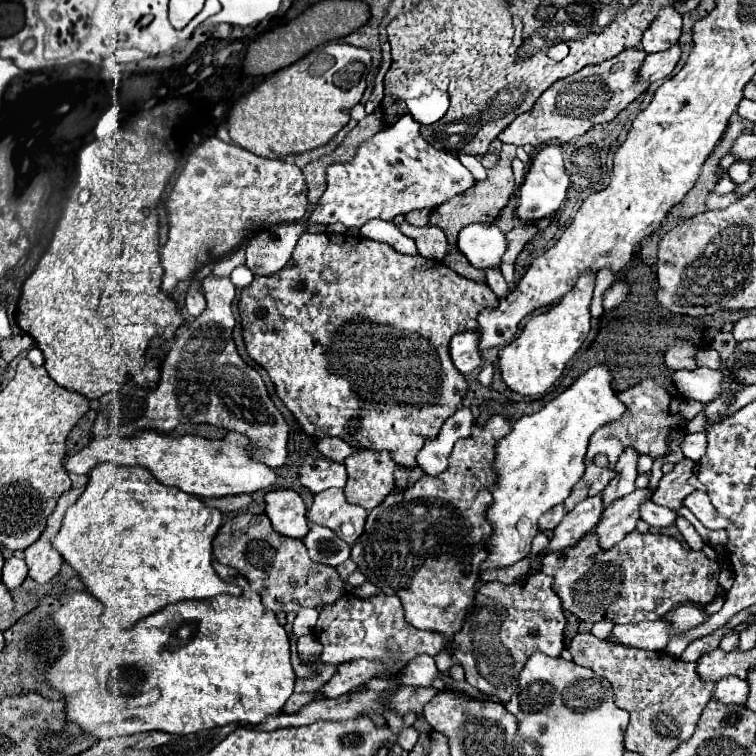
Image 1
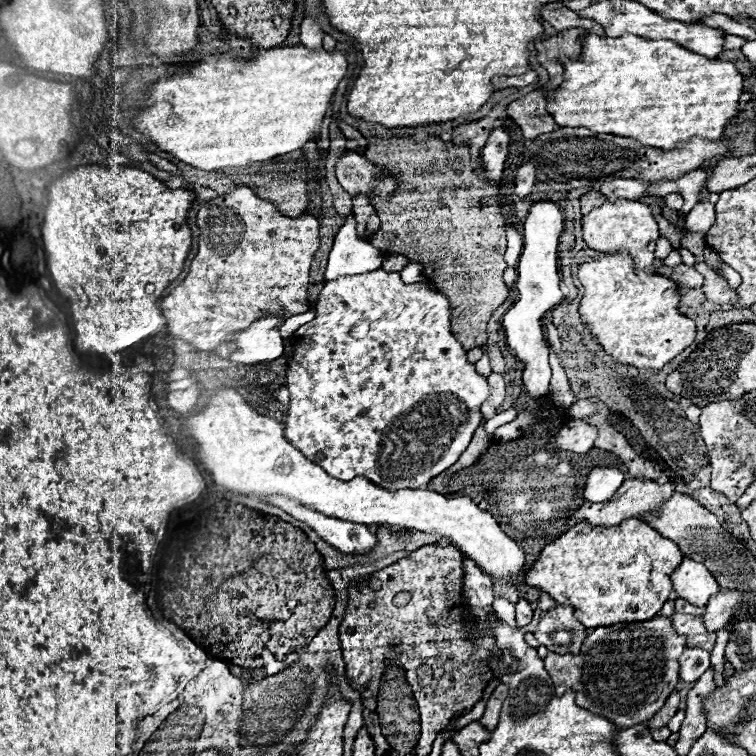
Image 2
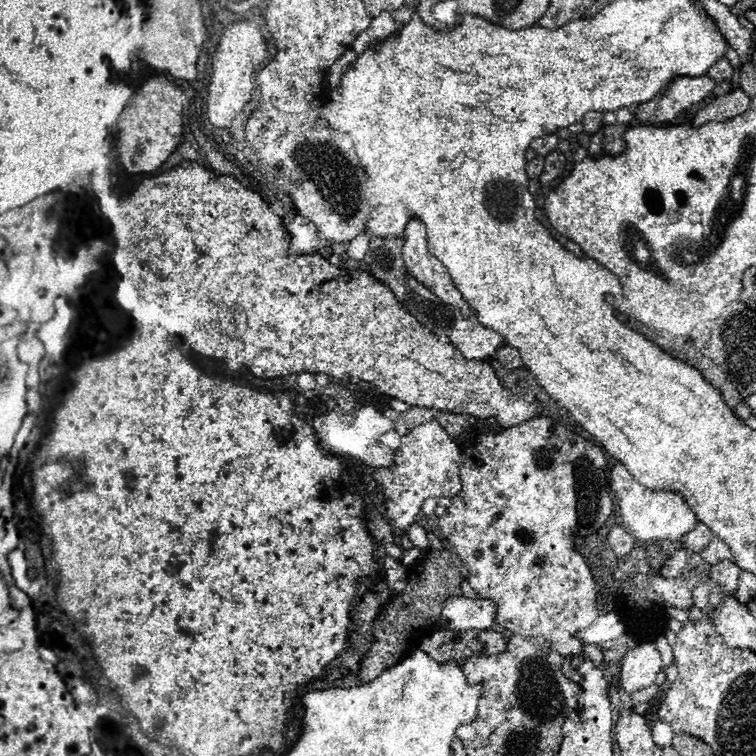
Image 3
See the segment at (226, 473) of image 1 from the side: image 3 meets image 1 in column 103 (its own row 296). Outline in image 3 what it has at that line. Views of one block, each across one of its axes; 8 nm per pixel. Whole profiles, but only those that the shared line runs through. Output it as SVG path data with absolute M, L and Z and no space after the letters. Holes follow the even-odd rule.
M412 218L404 228L404 252L402 260L406 264L406 270L424 284L432 294L436 294L442 302L452 304L460 308L462 316L470 316L472 310L460 296L460 292L454 288L446 268L440 260L436 260L428 252L428 240L426 240L426 226L422 220Z

